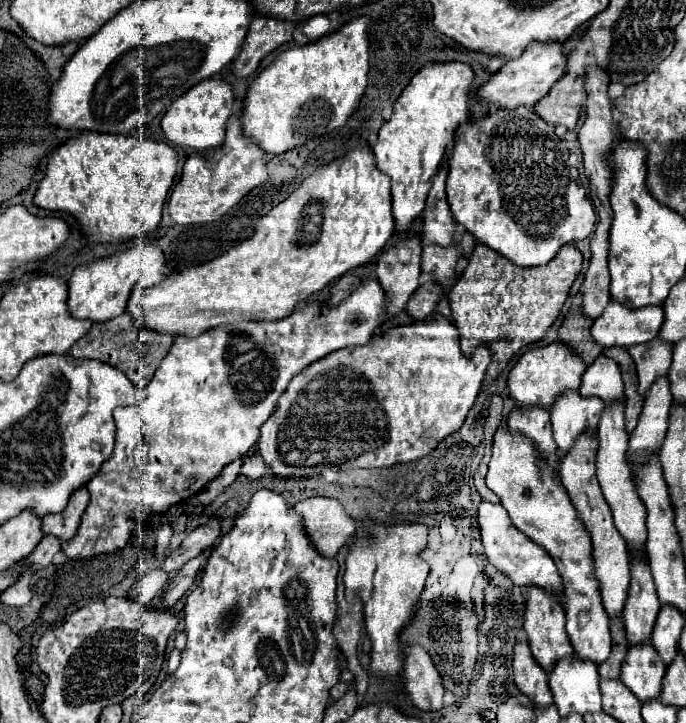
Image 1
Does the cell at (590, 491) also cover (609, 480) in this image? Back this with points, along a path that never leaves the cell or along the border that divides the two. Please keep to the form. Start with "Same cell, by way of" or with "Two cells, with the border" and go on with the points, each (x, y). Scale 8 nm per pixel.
Two cells, with the border (595, 433), (598, 439), (596, 456), (597, 479), (605, 496), (605, 501), (611, 508), (615, 527), (623, 536)

